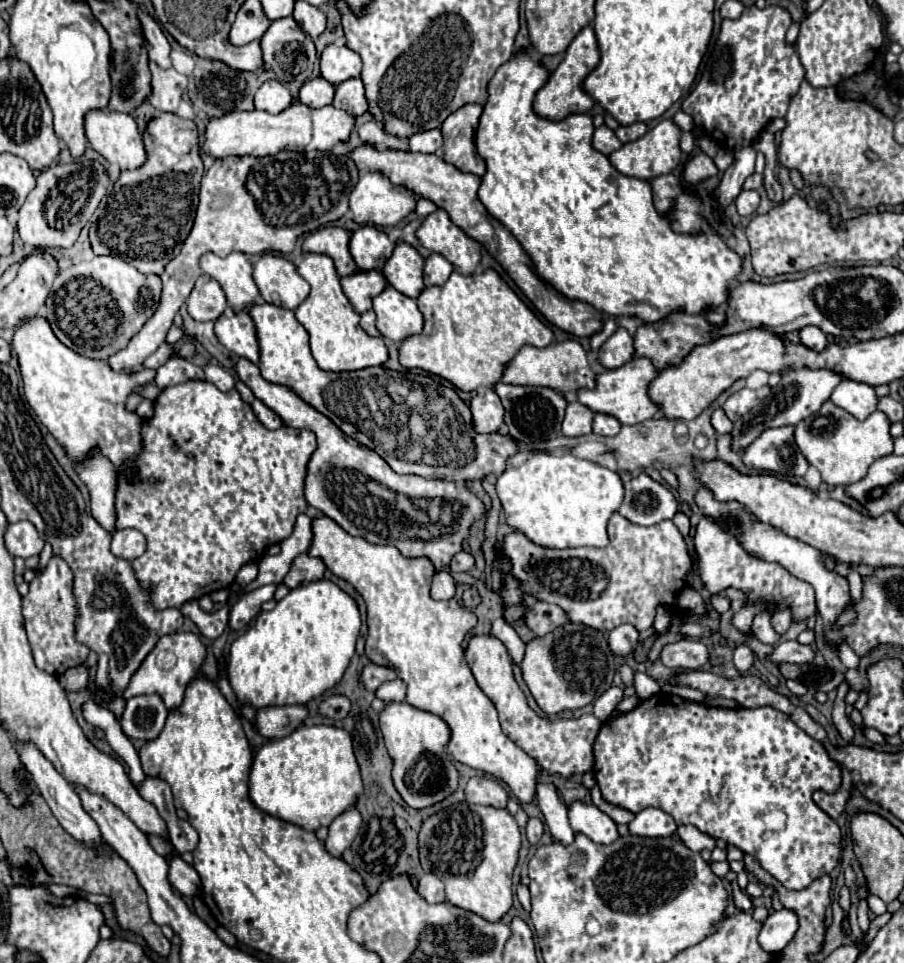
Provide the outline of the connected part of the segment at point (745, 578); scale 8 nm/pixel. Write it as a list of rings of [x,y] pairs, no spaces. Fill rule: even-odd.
[[[702,517],[700,525],[696,527],[696,535],[694,535],[694,571],[698,573],[702,585],[708,591],[720,593],[726,587],[736,587],[748,593],[750,599],[758,599],[762,595],[762,599],[768,601],[776,601],[776,607],[772,607],[770,611],[778,611],[784,605],[792,607],[794,613],[794,621],[804,619],[807,622],[807,628],[813,629],[816,623],[816,599],[814,599],[814,589],[806,581],[800,581],[796,577],[792,577],[784,567],[780,567],[778,563],[766,563],[760,559],[750,557],[736,539],[732,539],[730,535],[726,535],[722,531],[722,527],[718,527],[716,523],[712,523],[710,519]]]

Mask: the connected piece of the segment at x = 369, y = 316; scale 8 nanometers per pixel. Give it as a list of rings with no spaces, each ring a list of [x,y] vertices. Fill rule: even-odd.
[[[370,309],[370,311],[366,311],[366,313],[362,313],[362,321],[360,321],[360,327],[368,333],[368,335],[374,335],[374,337],[380,337],[380,333],[378,333],[378,329],[374,327],[374,311]]]

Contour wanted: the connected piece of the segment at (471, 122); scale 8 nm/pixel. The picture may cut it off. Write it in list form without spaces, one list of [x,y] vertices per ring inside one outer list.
[[[470,103],[454,111],[442,123],[444,145],[436,153],[446,163],[452,163],[456,169],[464,173],[474,173],[482,177],[486,173],[486,163],[474,151],[474,135],[478,129],[478,119],[482,115],[482,105]]]

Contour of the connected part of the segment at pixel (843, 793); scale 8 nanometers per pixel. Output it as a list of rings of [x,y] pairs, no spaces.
[[[844,775],[842,785],[840,785],[834,793],[816,791],[816,793],[814,793],[816,805],[818,805],[824,813],[828,813],[832,819],[838,819],[838,815],[844,811],[844,803],[846,803],[846,799],[848,799],[848,791],[850,791],[852,781],[858,781],[858,777],[854,777],[854,775]]]

